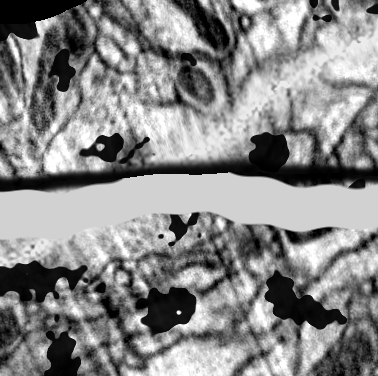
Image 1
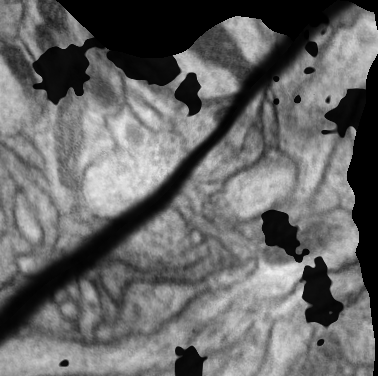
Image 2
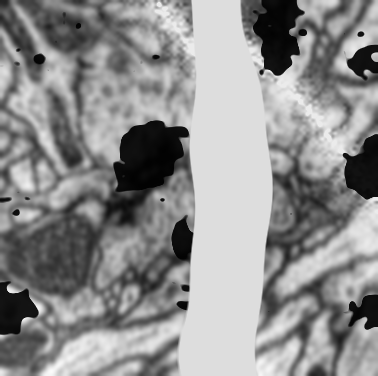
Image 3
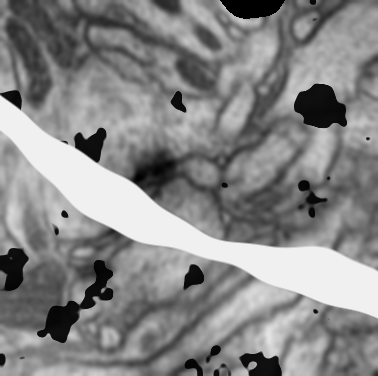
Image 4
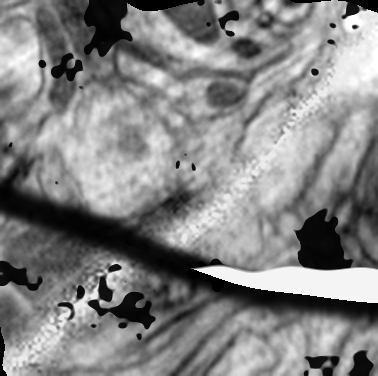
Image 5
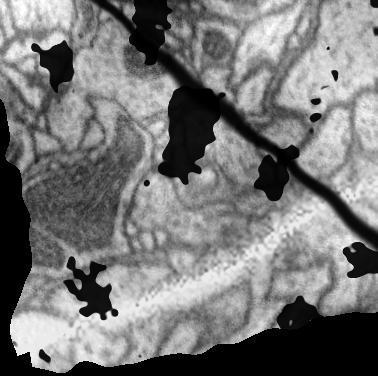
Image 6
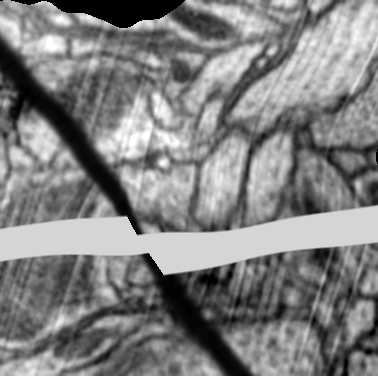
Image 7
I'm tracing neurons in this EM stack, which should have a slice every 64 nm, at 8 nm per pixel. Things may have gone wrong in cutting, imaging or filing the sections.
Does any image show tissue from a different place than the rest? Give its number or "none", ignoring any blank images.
none

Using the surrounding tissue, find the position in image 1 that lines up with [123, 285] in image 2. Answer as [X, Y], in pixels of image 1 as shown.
[155, 269]

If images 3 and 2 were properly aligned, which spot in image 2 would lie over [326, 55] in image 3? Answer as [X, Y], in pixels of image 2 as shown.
[272, 110]

